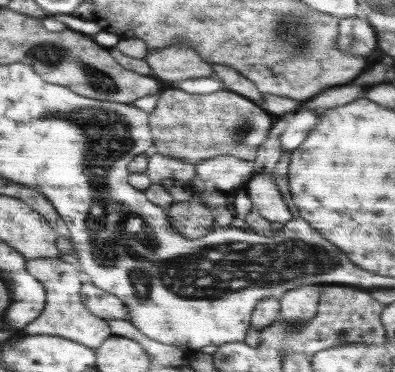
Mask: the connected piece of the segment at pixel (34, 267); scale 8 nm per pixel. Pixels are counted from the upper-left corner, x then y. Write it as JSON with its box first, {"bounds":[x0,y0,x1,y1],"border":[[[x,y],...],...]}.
{"bounds":[17,257,112,350],"border":[[[59,257],[28,259],[25,263],[28,273],[36,277],[46,290],[46,303],[43,312],[17,335],[51,335],[60,336],[84,344],[87,348],[97,350],[106,338],[112,334],[106,322],[99,316],[91,314],[79,298],[83,282],[87,281],[78,264],[62,261]]]}

